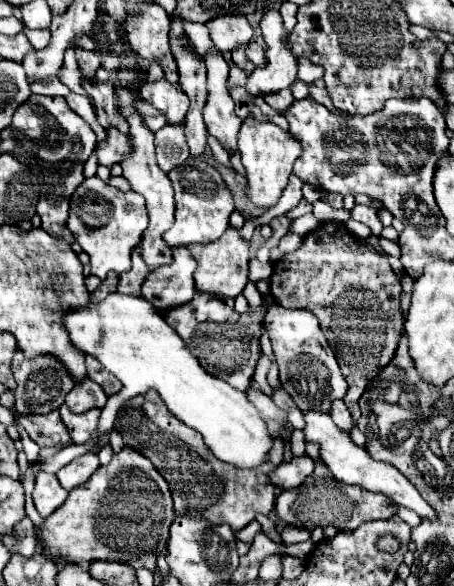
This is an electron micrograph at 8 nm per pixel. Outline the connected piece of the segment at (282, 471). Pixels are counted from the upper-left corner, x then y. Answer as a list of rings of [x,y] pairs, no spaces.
[[[304,455],[304,457],[294,457],[292,463],[280,463],[268,477],[274,487],[288,491],[300,487],[312,471],[314,471],[314,461],[308,455]]]

